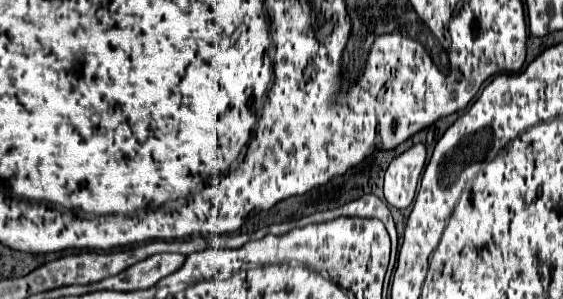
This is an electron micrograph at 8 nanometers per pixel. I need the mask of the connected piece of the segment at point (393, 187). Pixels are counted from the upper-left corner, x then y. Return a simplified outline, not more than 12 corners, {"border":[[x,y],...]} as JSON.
{"border":[[410,147],[390,163],[384,197],[392,207],[412,203],[426,147]]}

